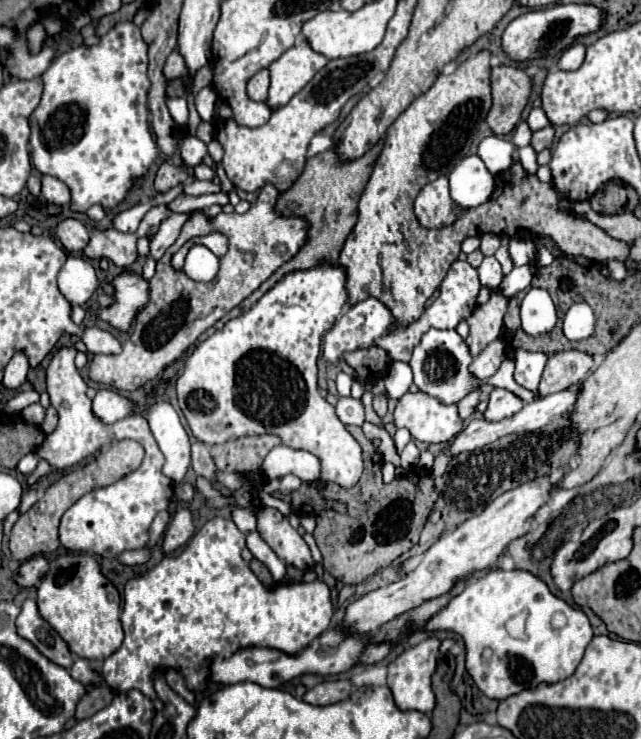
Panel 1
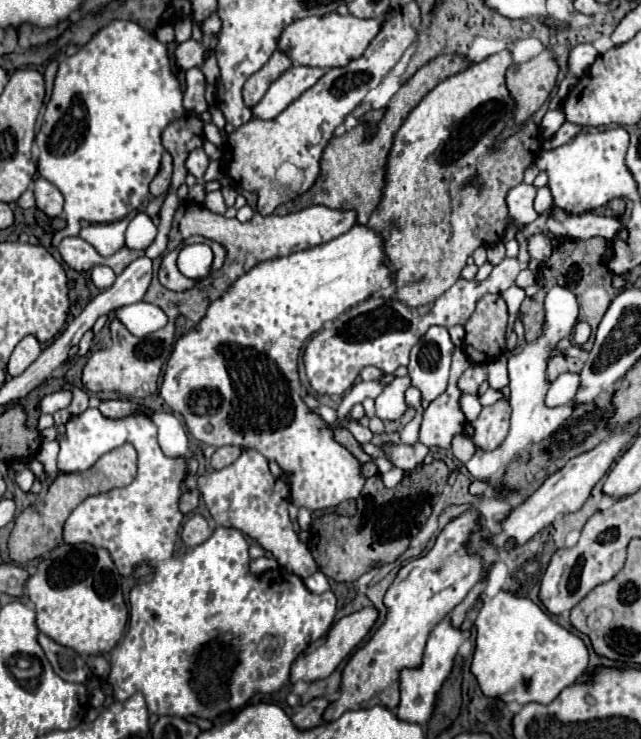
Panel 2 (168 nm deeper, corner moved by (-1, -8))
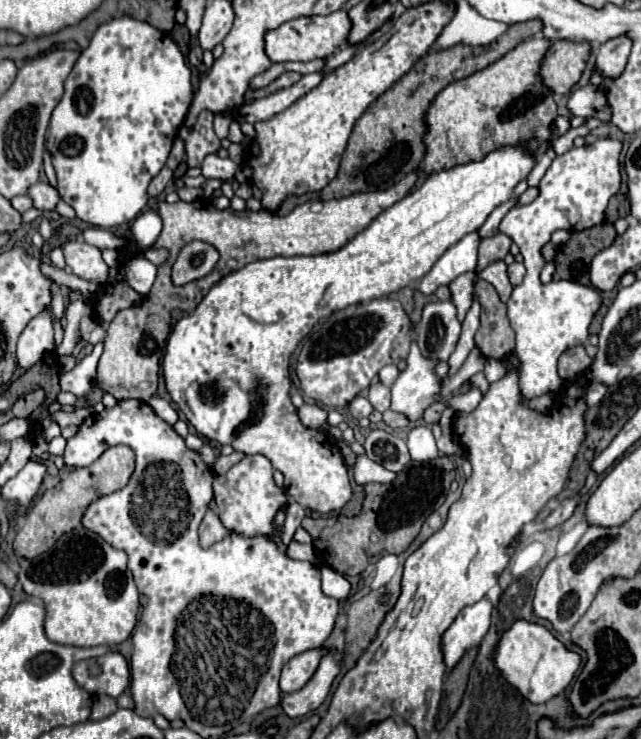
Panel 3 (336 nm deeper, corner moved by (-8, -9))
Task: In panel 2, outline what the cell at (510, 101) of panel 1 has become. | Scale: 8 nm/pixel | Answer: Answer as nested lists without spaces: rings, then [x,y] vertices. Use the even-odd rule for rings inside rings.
[[[549,48],[535,58],[507,70],[507,88],[515,98],[515,120],[525,122],[549,98],[559,74],[559,64]]]

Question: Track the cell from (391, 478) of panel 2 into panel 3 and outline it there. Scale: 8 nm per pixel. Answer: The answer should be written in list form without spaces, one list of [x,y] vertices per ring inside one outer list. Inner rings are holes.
[[[362,455],[358,457],[356,461],[356,467],[354,467],[354,479],[356,483],[392,483],[396,479],[396,473],[384,469],[382,465],[378,465],[376,461],[370,461],[370,459],[362,459]]]

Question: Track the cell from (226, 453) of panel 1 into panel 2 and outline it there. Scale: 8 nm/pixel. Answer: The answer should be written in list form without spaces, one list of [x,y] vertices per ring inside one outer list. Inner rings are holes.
[[[223,446],[223,448],[217,448],[215,454],[211,456],[211,468],[215,470],[221,470],[225,466],[229,466],[231,462],[235,462],[239,458],[241,450],[237,446]]]

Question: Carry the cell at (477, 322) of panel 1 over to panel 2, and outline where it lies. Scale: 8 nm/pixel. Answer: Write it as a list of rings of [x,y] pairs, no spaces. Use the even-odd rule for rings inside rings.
[[[487,294],[477,302],[475,312],[465,324],[465,354],[473,364],[487,364],[505,352],[507,334],[507,304],[499,294]]]

